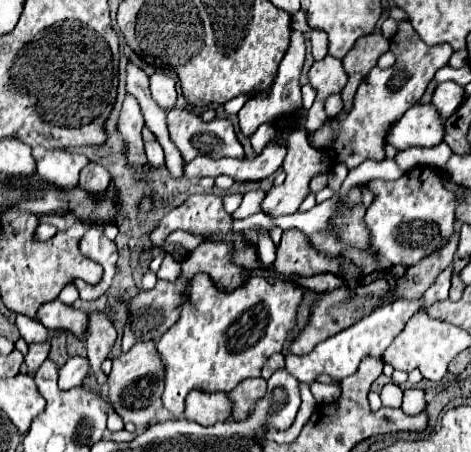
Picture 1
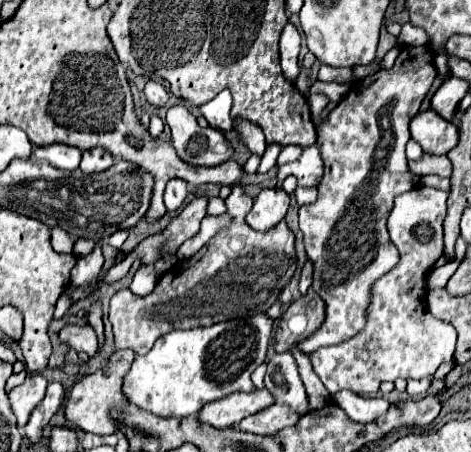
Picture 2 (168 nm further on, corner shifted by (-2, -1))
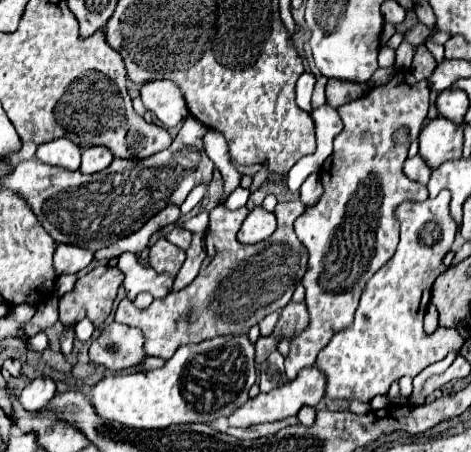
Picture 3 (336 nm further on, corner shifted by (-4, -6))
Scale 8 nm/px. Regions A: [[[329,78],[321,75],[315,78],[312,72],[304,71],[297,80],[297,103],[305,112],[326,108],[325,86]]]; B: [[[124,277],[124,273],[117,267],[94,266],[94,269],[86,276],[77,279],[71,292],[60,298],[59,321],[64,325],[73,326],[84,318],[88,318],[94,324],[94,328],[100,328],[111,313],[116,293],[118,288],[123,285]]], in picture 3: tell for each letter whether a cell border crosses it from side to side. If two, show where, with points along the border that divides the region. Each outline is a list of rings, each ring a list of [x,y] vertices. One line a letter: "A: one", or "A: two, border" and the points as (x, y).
A: two, border (317, 78), (310, 98), (311, 110)
B: one

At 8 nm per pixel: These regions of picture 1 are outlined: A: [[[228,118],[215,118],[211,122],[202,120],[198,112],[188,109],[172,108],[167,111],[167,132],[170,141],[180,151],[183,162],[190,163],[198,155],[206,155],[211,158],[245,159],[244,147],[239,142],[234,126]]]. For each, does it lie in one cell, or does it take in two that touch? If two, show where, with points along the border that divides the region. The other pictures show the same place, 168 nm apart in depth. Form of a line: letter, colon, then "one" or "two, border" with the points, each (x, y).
A: one

